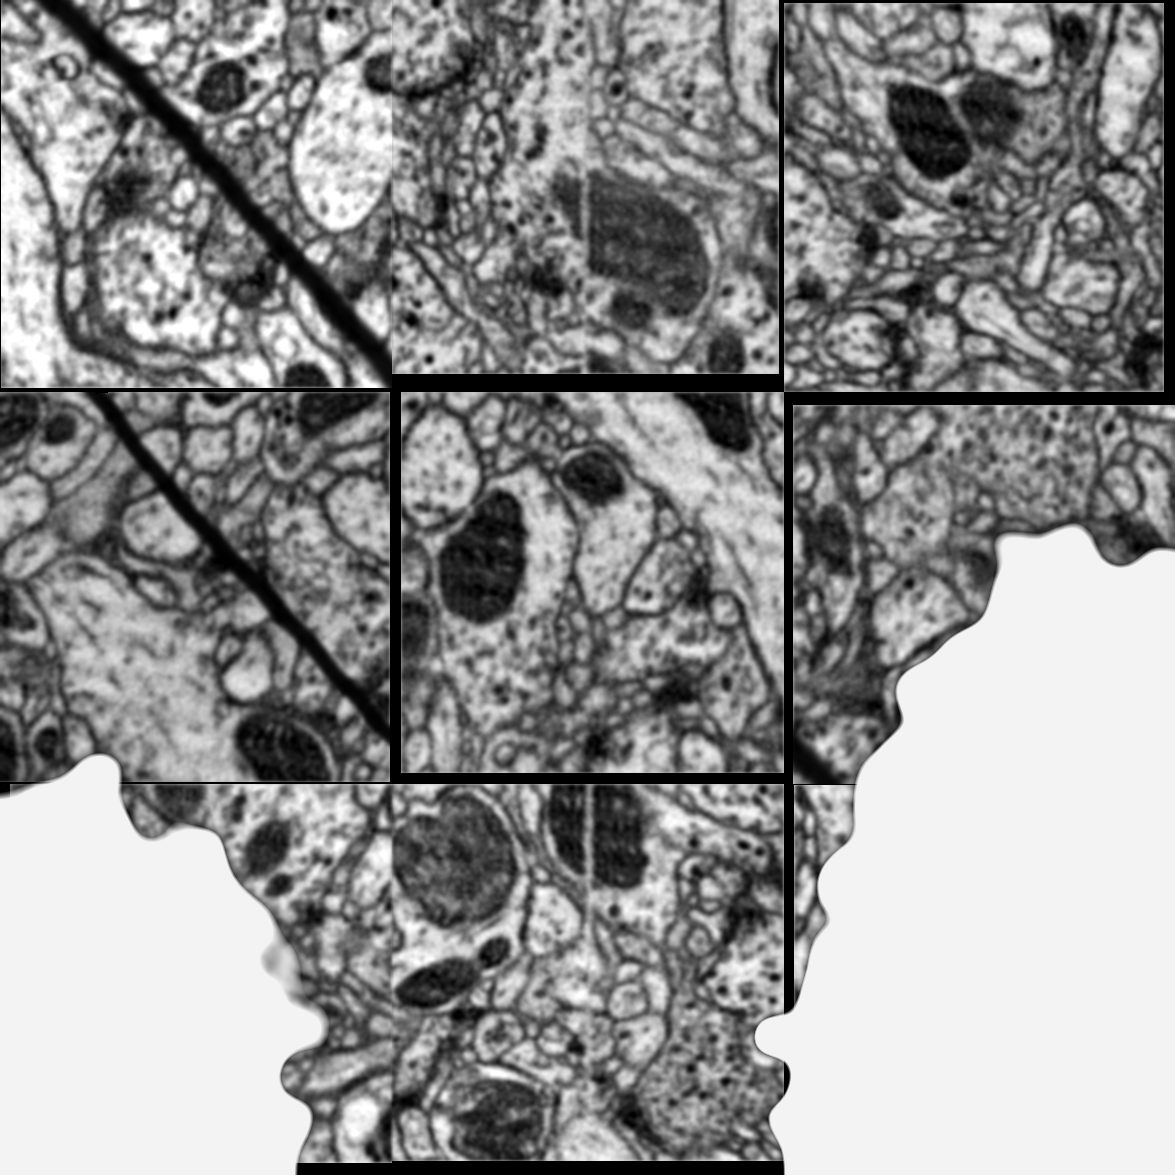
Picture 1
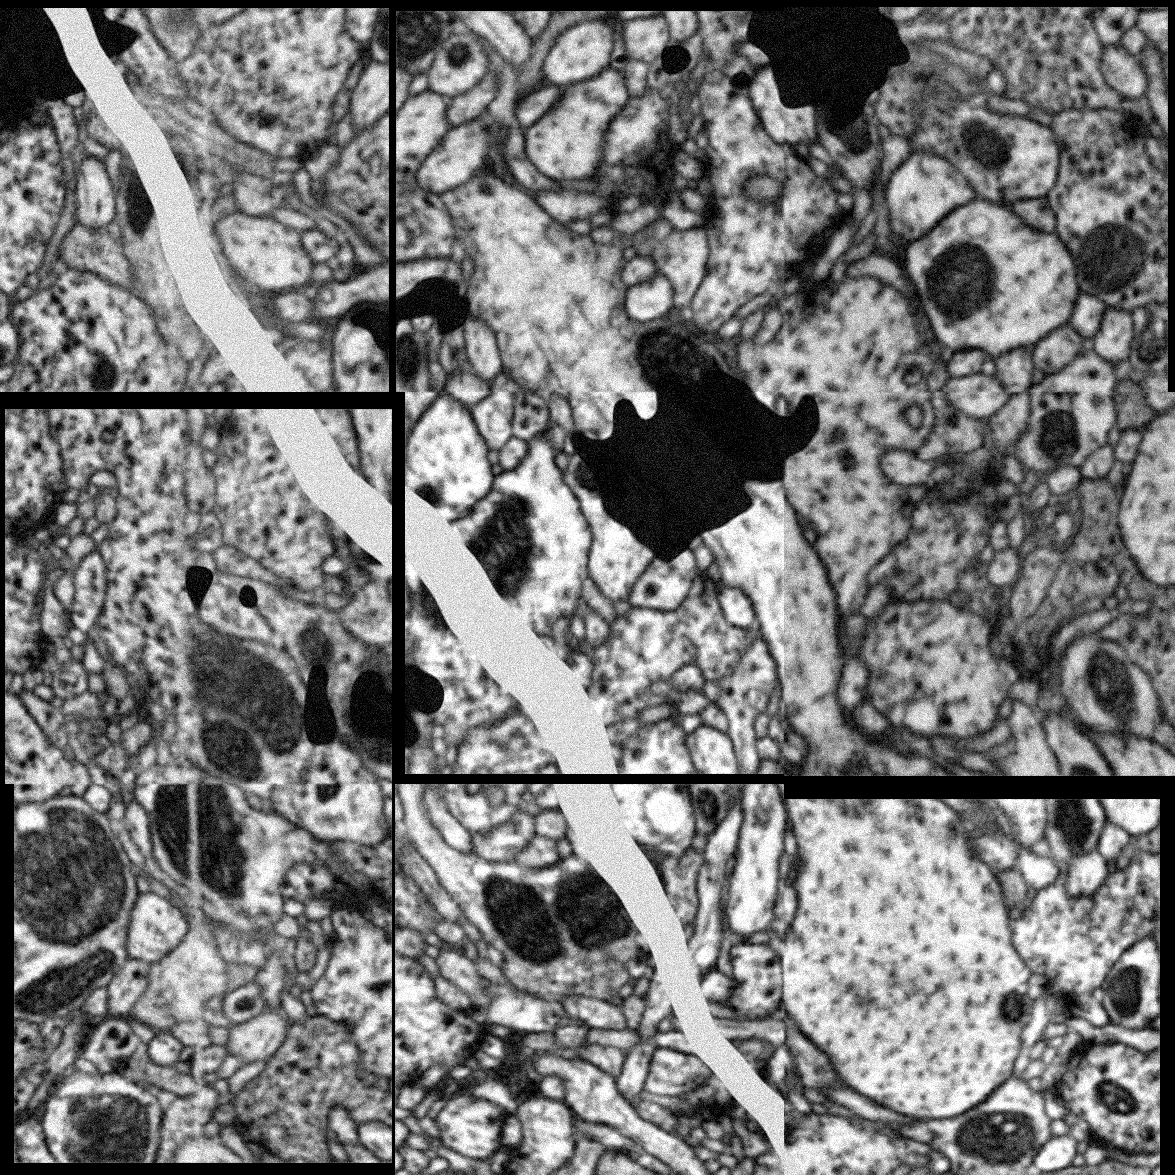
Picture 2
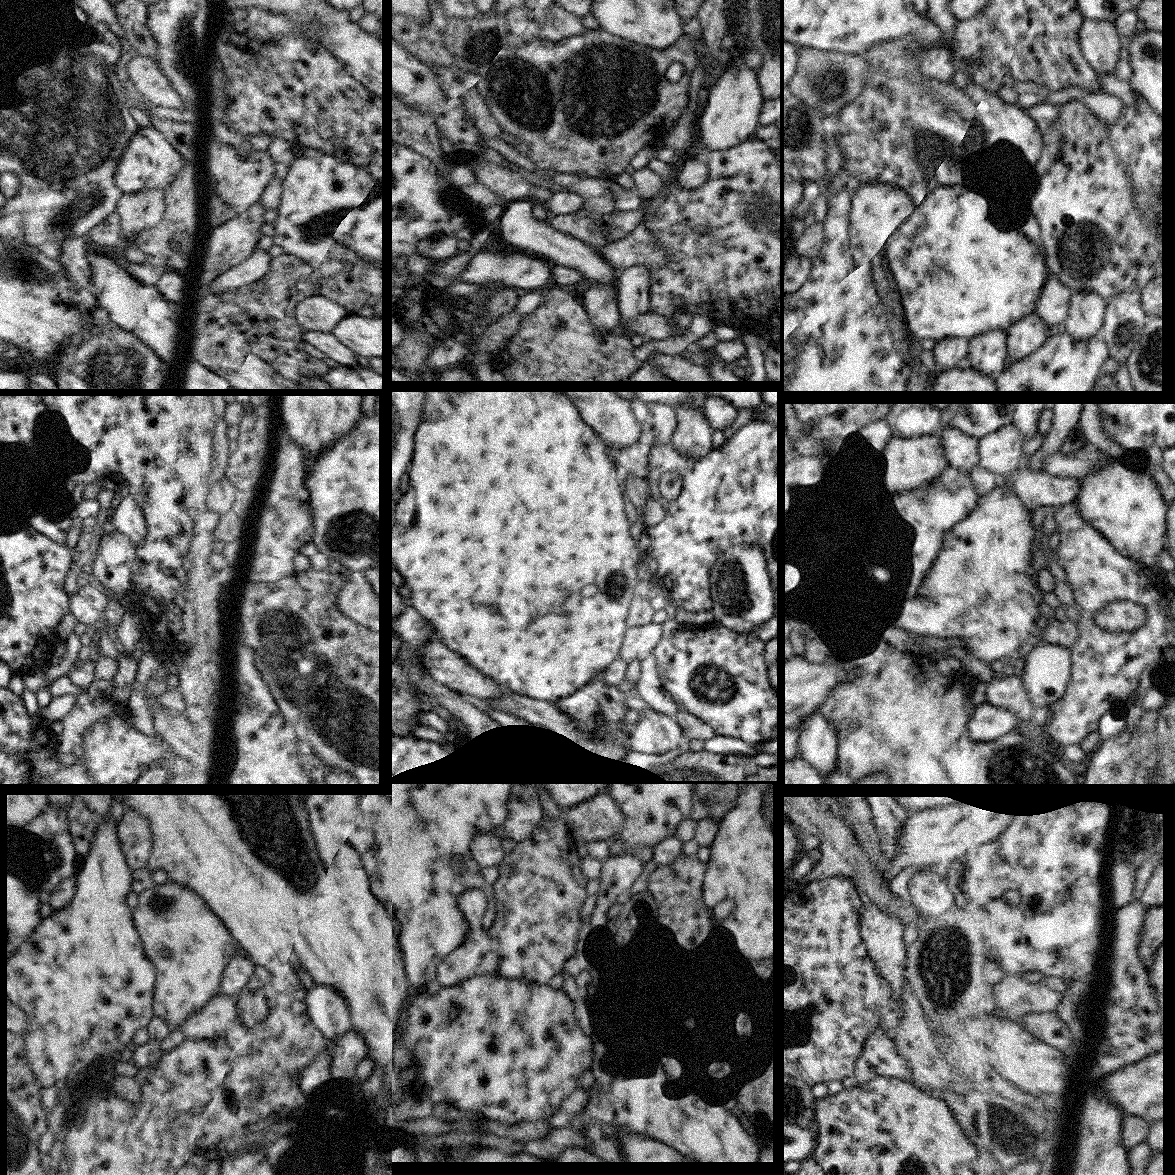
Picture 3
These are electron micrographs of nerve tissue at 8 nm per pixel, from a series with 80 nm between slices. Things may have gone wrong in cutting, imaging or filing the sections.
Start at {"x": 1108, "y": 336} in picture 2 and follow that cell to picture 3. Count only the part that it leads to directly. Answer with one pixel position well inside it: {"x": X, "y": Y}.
{"x": 1086, "y": 310}

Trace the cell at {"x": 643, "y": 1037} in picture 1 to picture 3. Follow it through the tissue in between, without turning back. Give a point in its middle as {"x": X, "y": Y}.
{"x": 230, "y": 245}

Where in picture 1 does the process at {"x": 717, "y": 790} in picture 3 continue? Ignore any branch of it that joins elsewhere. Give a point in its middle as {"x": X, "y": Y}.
{"x": 299, "y": 38}

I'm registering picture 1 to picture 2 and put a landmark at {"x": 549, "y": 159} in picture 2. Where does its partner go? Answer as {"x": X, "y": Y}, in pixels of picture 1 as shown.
{"x": 146, "y": 538}

